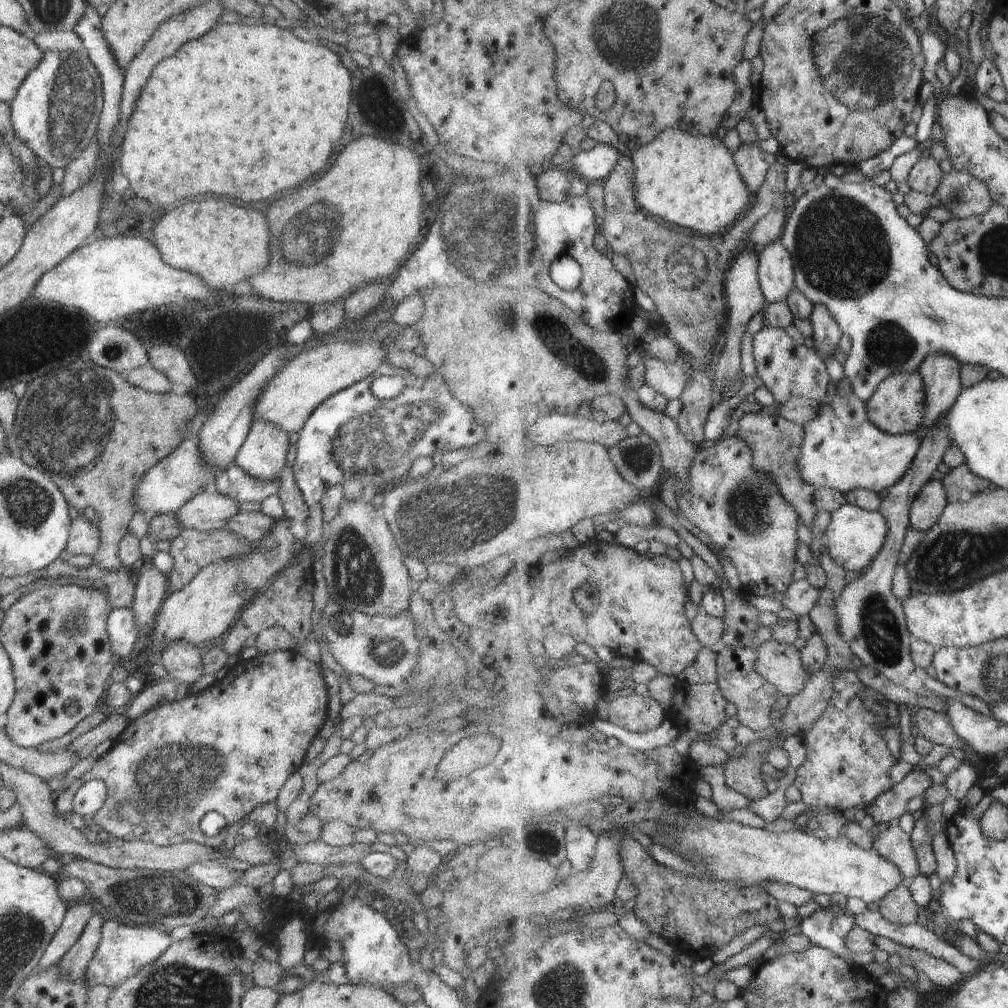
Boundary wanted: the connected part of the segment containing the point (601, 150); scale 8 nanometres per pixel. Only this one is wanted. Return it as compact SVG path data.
M598 143L589 151L579 151L573 165L586 181L608 179L621 164L624 153L621 146Z

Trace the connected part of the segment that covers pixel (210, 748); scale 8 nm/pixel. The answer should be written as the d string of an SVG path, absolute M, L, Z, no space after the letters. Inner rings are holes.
M296 650L291 651L274 651L262 653L257 657L249 660L238 660L235 665L230 667L227 674L221 679L217 680L210 690L206 693L195 692L192 690L190 694L182 700L167 702L166 704L154 707L141 717L138 717L132 724L129 724L118 738L113 740L112 746L109 750L97 761L93 762L93 767L87 770L82 776L73 780L64 791L55 795L55 807L58 814L62 818L74 817L72 810L72 799L78 788L89 780L102 780L107 786L106 799L103 806L95 812L93 820L96 822L96 827L105 829L109 836L119 837L120 840L125 841L144 841L145 843L154 843L161 847L169 847L184 841L192 841L213 849L222 848L222 843L228 834L228 829L238 820L248 818L249 814L261 804L266 804L275 800L279 795L281 788L284 786L286 779L297 772L298 768L305 762L307 750L313 743L313 740L318 736L323 724L328 718L328 693L327 685L324 682L324 677L320 673L319 666L314 661L301 655ZM127 803L134 805L143 816L146 823L130 824L128 820L120 818L119 810ZM208 812L218 812L222 814L226 820L226 824L221 832L213 837L209 837L202 833L202 818Z

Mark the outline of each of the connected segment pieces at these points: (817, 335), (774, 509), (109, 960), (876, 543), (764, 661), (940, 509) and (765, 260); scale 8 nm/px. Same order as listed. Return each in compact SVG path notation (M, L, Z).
M816 305L810 319L814 330L810 344L824 356L826 354L834 355L835 348L846 335L834 313L826 305Z
M738 434L701 448L692 474L691 490L678 495L679 506L690 522L694 521L733 560L748 597L771 596L784 602L798 568L798 532L804 520L785 497L778 479L757 467L753 448Z
M110 919L104 922L98 948L88 963L87 983L91 987L96 985L115 987L134 976L142 967L152 964L172 943L172 937L167 929L154 925L129 925L120 919Z
M848 503L833 512L833 521L827 530L831 555L848 570L863 572L881 554L889 540L890 532L889 520L882 511L873 511Z
M766 641L759 649L759 671L781 690L782 695L800 694L809 683L811 674L805 667L802 648L798 644Z
M938 474L928 481L911 508L911 526L916 530L930 530L943 517L948 502L949 490Z
M778 239L762 252L759 275L768 302L780 302L797 287L797 272L790 249Z

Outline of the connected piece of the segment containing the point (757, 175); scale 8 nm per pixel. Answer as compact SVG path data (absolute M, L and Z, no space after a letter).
M743 143L735 152L736 160L742 176L751 188L751 194L756 195L757 190L766 182L771 164L766 160L766 151L756 143Z

